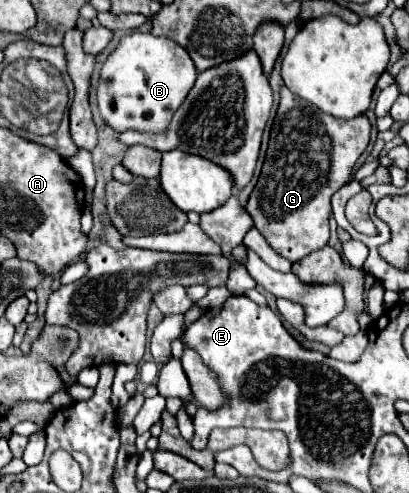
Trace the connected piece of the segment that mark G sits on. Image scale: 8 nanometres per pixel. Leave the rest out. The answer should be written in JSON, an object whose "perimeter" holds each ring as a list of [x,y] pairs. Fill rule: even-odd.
{"perimeter":[[[282,87],[262,173],[246,203],[248,215],[276,253],[296,263],[328,243],[330,197],[350,181],[352,169],[368,143],[370,121],[366,115],[338,119]]]}

